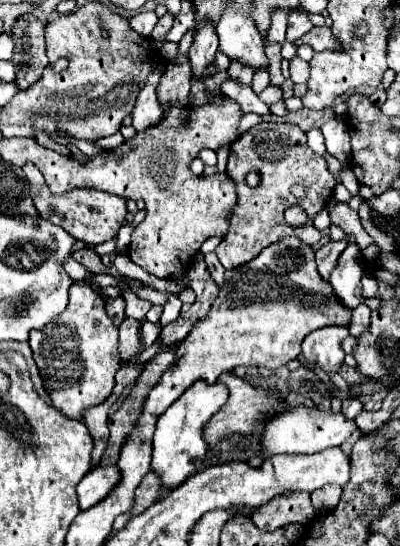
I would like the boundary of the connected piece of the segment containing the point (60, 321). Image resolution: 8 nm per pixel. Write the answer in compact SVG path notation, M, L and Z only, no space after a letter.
M88 283L70 287L68 307L40 331L32 331L28 343L40 369L52 405L70 419L80 419L82 411L100 405L114 389L114 375L120 369L118 327L106 315L102 295Z

